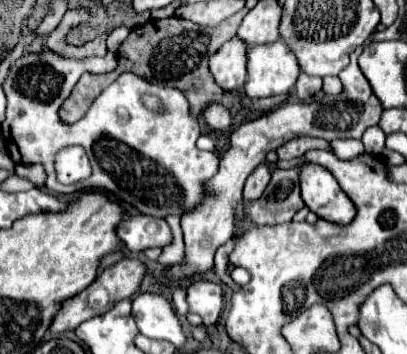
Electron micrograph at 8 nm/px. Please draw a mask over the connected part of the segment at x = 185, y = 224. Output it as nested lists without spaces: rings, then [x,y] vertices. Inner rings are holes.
[[[358,61],[352,63],[340,73],[340,81],[344,85],[344,91],[340,95],[324,95],[318,101],[312,103],[284,103],[278,109],[242,123],[238,129],[230,133],[230,147],[220,157],[220,165],[216,175],[206,183],[208,195],[204,197],[204,203],[196,205],[192,211],[186,211],[182,215],[182,231],[184,231],[184,243],[186,243],[186,259],[182,265],[170,267],[170,275],[174,279],[188,277],[196,271],[208,271],[214,267],[214,253],[220,245],[224,245],[234,235],[234,215],[236,207],[242,201],[242,189],[246,177],[266,161],[266,153],[270,149],[278,149],[282,143],[300,137],[300,135],[312,135],[322,137],[326,141],[334,139],[362,139],[362,133],[380,121],[382,107],[378,99],[374,97],[374,103],[370,97],[374,95],[370,89],[368,79],[358,67]]]

